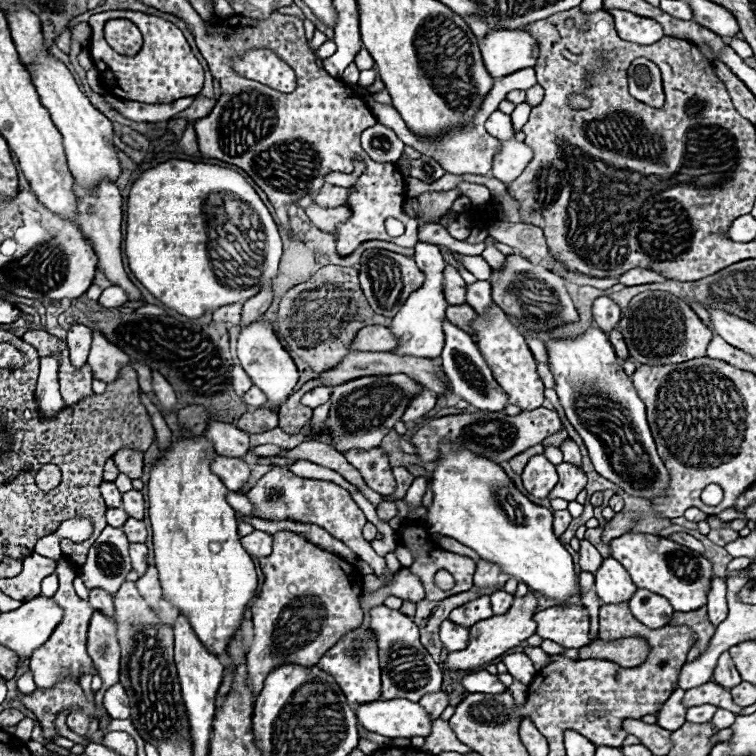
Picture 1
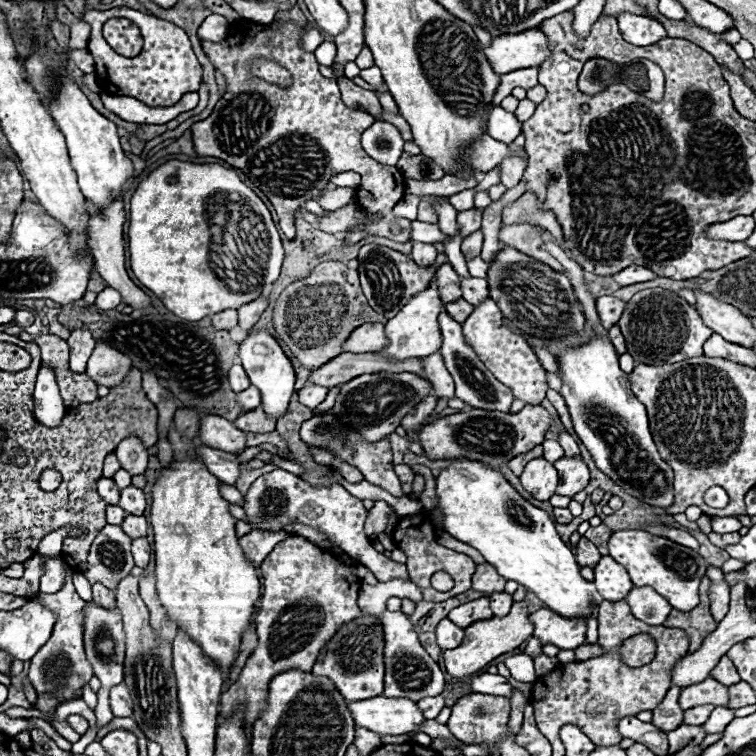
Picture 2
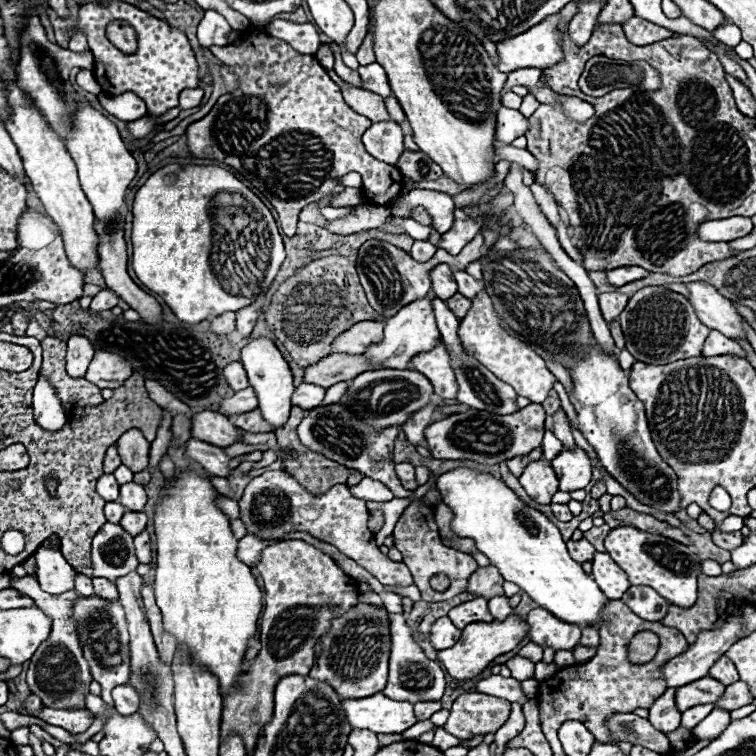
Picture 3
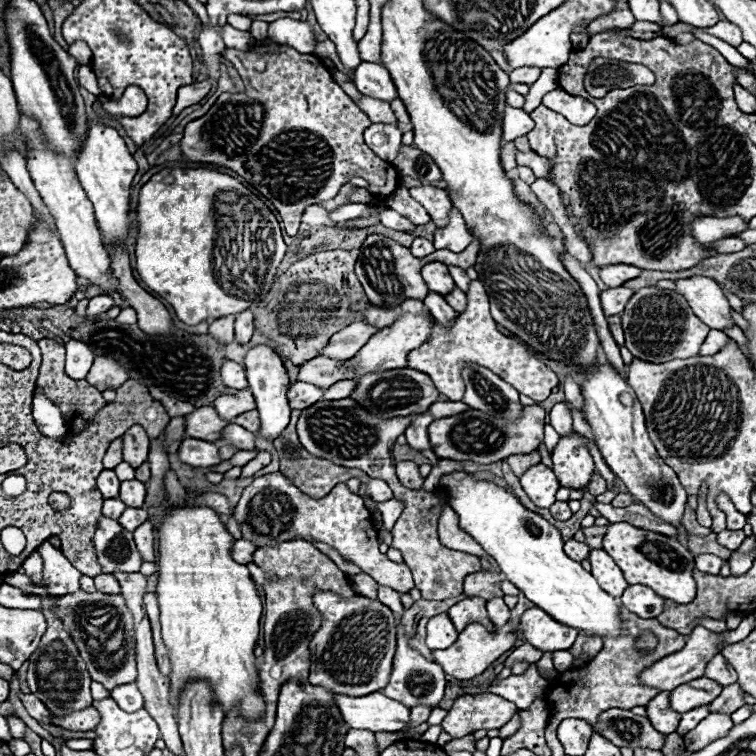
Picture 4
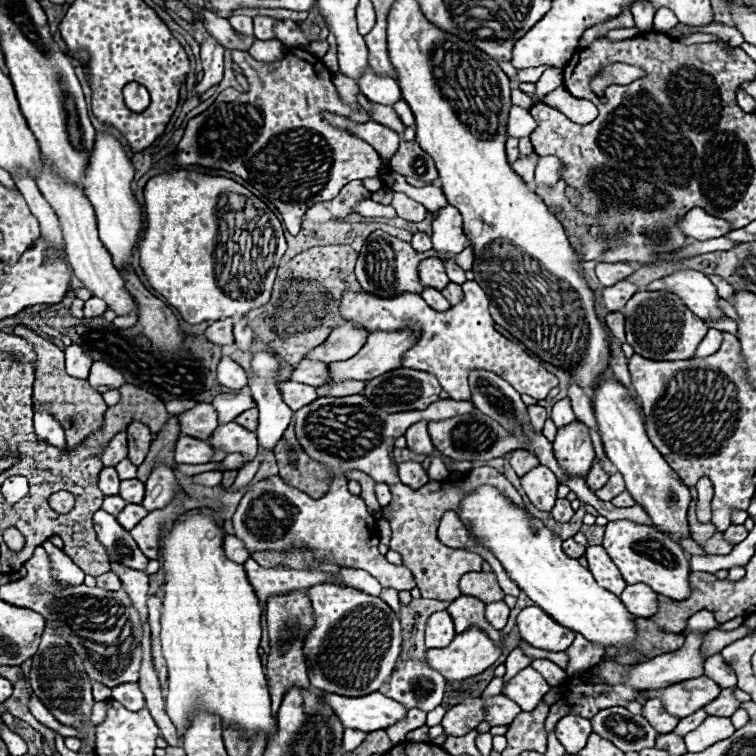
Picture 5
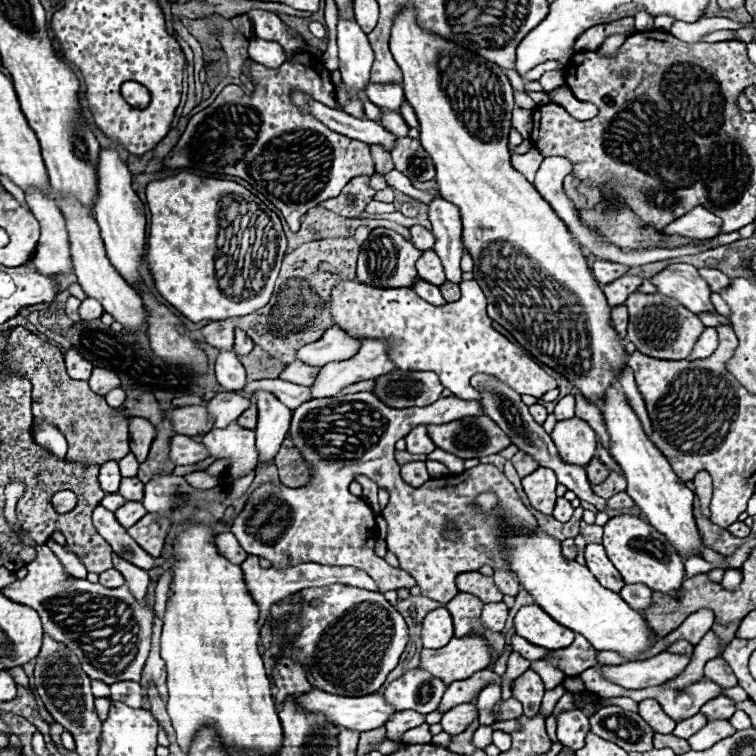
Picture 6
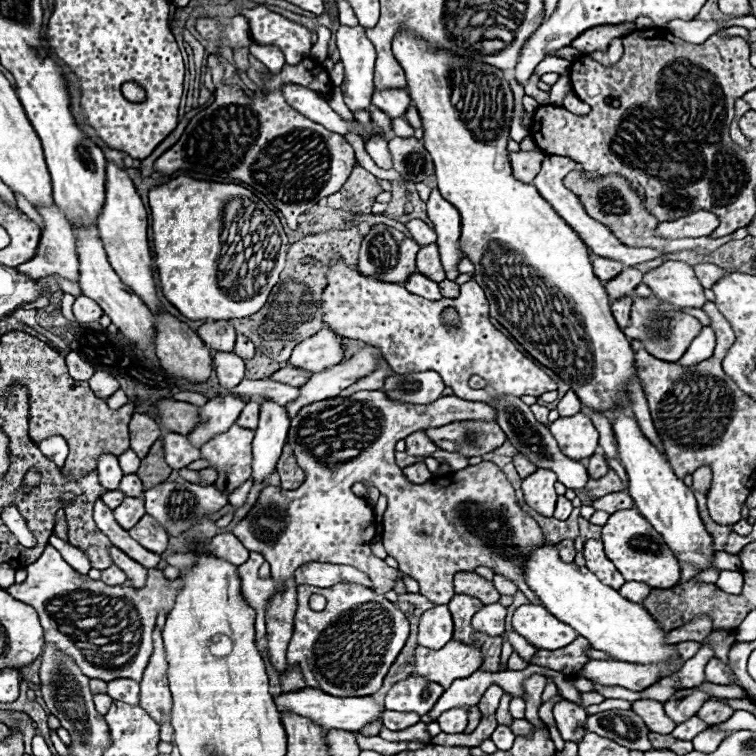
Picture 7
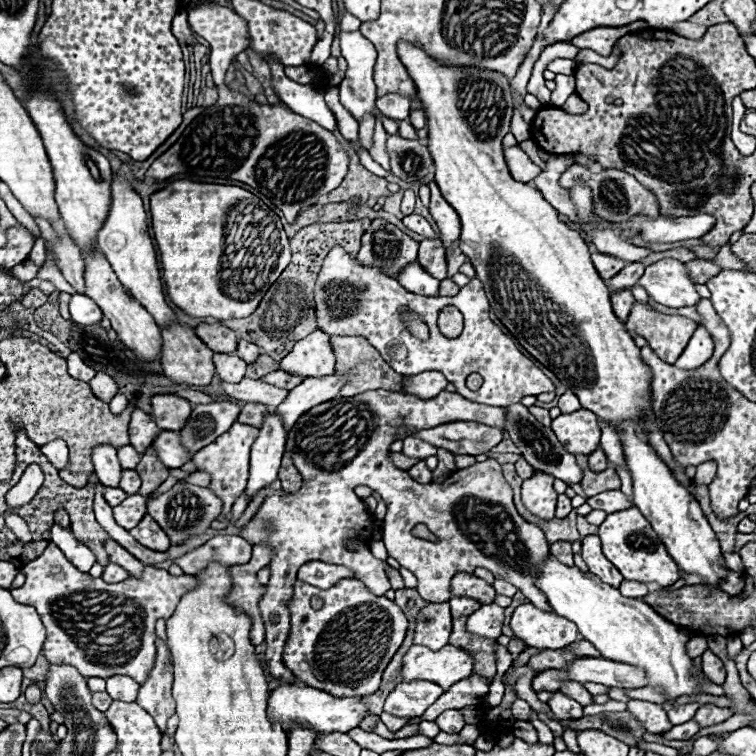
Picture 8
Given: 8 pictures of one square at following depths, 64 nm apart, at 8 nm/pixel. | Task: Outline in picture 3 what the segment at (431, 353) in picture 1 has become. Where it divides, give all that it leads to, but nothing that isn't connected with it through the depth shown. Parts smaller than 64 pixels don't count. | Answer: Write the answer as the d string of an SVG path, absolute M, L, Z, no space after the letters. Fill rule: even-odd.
M416 240L414 246L412 246L412 250L410 250L410 256L414 260L418 260L418 262L426 262L426 260L430 260L434 256L436 250L438 248L434 244L430 244L428 240ZM432 292L422 298L422 300L414 300L408 306L404 306L396 316L388 318L384 324L384 338L376 344L370 344L368 350L362 356L368 356L370 364L376 364L378 368L394 368L394 370L404 370L406 364L412 360L414 354L432 350L436 344L436 336L440 336L436 320L434 320L434 312L432 312Z

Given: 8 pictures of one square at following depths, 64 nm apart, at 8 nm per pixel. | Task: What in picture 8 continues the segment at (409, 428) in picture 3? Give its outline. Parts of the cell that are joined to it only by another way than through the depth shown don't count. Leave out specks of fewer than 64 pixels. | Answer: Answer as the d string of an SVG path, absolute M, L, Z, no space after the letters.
M408 436L402 440L404 446L402 446L402 454L408 456L408 458L418 458L418 460L426 460L428 456L434 456L436 454L436 448L432 444L426 444L422 442L420 438L414 438L414 436Z

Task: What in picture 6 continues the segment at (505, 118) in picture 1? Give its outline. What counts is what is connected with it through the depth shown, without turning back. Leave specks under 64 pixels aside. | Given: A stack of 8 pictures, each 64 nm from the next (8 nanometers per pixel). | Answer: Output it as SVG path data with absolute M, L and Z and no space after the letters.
M516 108L514 110L514 116L512 116L512 126L524 138L528 138L530 136L530 130L532 130L532 112L530 110L522 110L522 108Z

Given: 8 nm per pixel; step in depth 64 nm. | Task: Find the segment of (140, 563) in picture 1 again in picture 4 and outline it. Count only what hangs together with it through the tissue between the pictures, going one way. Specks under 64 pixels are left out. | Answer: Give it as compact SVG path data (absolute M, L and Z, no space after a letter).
M148 518L144 524L140 524L140 528L134 530L134 540L136 540L136 546L142 554L142 558L146 562L154 562L156 560L156 552L154 552L154 524L152 520Z

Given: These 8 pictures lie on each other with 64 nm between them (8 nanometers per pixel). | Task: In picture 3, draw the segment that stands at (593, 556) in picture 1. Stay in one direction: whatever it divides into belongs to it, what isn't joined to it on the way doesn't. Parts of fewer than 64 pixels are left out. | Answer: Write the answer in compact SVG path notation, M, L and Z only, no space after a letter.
M568 540L566 542L566 546L568 546L568 552L570 552L570 556L576 560L576 562L590 562L592 560L592 556L594 556L594 546L588 542L588 540L578 540L578 542L574 542L574 540Z

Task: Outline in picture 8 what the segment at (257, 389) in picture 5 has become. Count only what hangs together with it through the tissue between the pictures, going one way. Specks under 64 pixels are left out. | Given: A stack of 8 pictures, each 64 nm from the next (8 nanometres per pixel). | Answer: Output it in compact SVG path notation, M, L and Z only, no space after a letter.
M270 408L270 414L260 428L260 436L252 446L252 460L250 460L250 478L246 484L246 496L252 500L262 488L278 480L278 470L284 454L286 432L280 424L280 418Z

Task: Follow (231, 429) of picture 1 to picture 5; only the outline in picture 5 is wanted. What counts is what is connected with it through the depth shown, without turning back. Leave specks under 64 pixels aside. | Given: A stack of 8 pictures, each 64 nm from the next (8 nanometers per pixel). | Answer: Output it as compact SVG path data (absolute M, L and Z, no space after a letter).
M196 404L194 408L178 414L176 418L182 434L188 434L200 440L206 440L218 428L216 410L212 410L212 404Z

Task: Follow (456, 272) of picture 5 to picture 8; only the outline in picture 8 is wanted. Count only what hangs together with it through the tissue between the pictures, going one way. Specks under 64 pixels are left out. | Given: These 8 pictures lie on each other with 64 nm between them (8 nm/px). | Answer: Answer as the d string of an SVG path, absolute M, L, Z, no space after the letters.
M432 180L430 184L432 190L432 200L430 200L430 214L434 218L434 222L438 224L440 232L442 232L442 242L446 246L446 250L450 250L450 244L460 236L460 220L456 210L442 198L436 182Z

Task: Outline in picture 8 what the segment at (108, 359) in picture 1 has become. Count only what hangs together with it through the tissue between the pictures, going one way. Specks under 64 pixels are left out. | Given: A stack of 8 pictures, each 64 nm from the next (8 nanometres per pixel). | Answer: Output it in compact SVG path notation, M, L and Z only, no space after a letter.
M98 372L88 384L90 384L94 396L100 398L100 400L104 400L104 402L110 402L110 400L118 394L116 382L112 380L112 376L108 376L108 374L104 374L104 372Z

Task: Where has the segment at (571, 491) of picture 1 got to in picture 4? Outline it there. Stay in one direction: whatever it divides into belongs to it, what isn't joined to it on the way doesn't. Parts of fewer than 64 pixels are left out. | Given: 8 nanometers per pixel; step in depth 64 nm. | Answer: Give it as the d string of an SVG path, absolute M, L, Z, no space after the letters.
M576 432L562 436L552 450L554 472L562 486L566 488L586 488L594 472L594 462L590 450L584 444L584 438Z

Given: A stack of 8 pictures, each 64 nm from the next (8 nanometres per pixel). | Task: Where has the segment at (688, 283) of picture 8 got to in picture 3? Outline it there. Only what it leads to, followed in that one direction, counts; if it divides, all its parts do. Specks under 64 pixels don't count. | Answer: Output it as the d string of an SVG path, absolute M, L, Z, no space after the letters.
M692 282L692 284L684 284L690 292L690 304L696 310L696 316L700 318L702 324L706 324L710 330L718 330L728 338L738 338L738 336L746 336L740 324L740 314L736 312L736 308L732 306L732 302L724 296L720 296L720 292L716 288L712 288L710 284L704 282Z

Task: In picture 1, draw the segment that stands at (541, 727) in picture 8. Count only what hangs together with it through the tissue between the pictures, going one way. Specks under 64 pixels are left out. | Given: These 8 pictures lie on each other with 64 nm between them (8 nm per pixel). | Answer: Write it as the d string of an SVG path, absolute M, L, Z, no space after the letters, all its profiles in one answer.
M478 670L474 674L468 674L464 680L462 680L464 688L468 692L480 692L480 694L502 694L506 692L508 688L498 680L498 676L494 674L488 674L486 670Z

